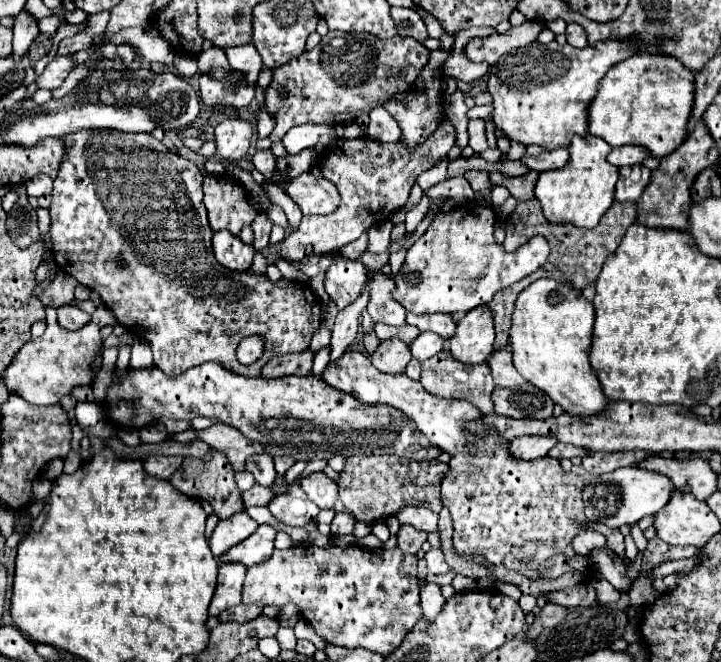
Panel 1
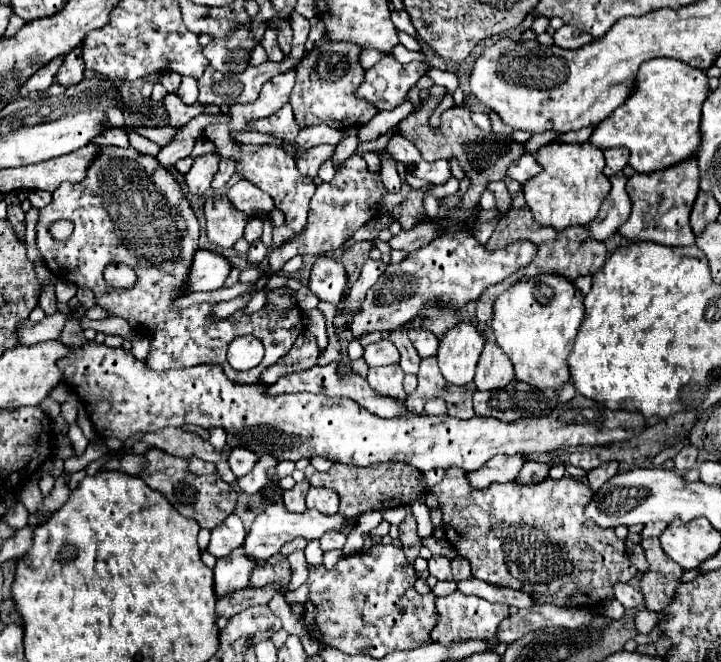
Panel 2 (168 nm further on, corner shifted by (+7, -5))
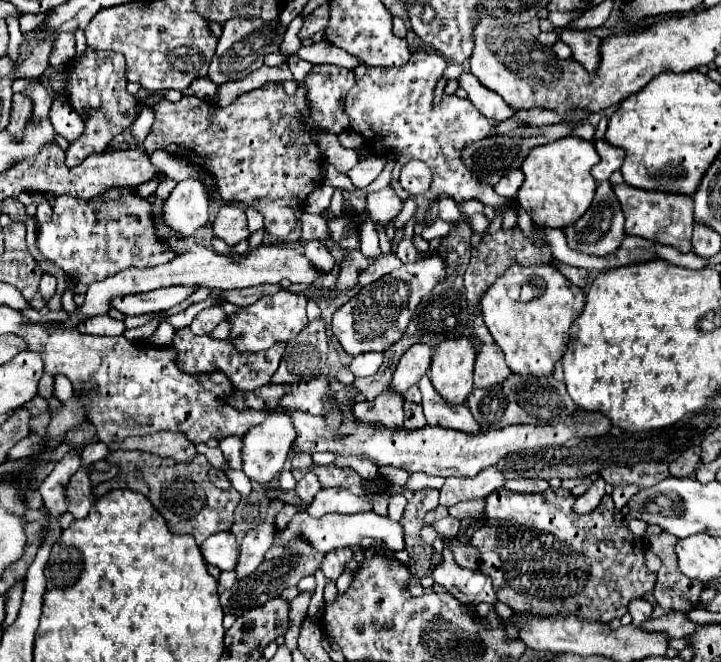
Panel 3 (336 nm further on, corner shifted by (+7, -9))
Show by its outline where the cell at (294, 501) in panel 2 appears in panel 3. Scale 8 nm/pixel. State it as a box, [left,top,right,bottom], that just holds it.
[296,472,322,504]

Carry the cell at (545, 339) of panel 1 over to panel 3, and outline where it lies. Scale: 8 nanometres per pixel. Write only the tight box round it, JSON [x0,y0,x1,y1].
[480,266,584,376]

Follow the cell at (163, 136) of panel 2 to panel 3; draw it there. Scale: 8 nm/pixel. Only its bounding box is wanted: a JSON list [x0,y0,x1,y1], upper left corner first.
[50,98,84,140]

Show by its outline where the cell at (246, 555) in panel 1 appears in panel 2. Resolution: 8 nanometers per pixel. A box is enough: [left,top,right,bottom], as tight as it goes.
[244,502,358,560]

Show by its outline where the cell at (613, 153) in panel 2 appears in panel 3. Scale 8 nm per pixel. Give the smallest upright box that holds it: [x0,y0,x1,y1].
[592,140,624,182]

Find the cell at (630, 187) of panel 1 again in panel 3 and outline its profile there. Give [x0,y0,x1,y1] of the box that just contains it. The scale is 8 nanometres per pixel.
[566,180,626,256]

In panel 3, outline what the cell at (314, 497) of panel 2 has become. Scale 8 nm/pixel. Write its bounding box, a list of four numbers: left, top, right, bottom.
[308,488,372,518]

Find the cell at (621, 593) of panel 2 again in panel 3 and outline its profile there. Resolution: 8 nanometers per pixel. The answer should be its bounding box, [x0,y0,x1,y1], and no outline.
[628,598,652,624]

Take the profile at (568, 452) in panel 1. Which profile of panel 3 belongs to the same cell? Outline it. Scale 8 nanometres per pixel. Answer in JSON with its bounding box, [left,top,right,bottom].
[506,478,550,494]

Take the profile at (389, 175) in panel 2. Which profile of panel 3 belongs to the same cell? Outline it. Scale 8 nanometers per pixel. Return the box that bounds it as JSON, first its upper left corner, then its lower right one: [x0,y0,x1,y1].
[368,186,402,226]

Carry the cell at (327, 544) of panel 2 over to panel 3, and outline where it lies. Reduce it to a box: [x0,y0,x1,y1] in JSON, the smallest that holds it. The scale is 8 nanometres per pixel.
[320,550,352,580]

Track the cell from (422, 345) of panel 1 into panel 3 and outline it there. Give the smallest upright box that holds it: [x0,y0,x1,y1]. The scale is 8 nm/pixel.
[350,354,384,376]

